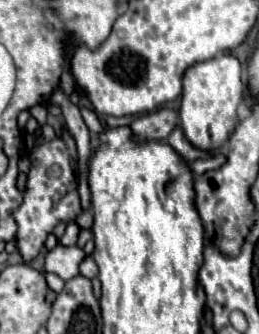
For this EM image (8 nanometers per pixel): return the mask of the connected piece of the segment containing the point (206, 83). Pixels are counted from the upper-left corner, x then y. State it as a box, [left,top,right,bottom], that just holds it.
[179,53,243,153]

